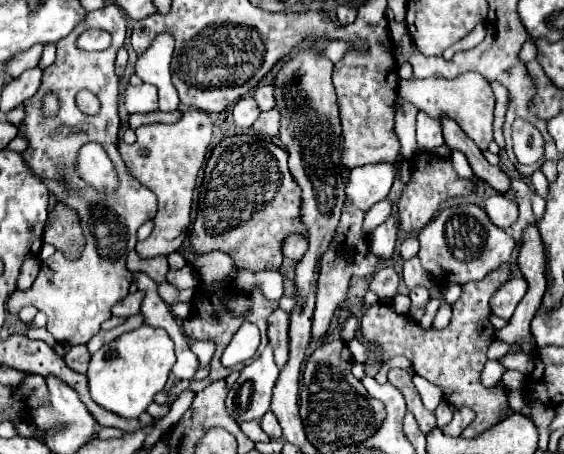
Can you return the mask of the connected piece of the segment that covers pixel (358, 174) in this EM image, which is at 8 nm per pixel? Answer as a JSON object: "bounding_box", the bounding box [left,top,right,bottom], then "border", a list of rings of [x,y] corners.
{"bounding_box":[346,164,396,210],"border":[[[394,164],[360,166],[352,168],[346,180],[346,198],[360,210],[368,210],[376,202],[384,200],[396,176]]]}

